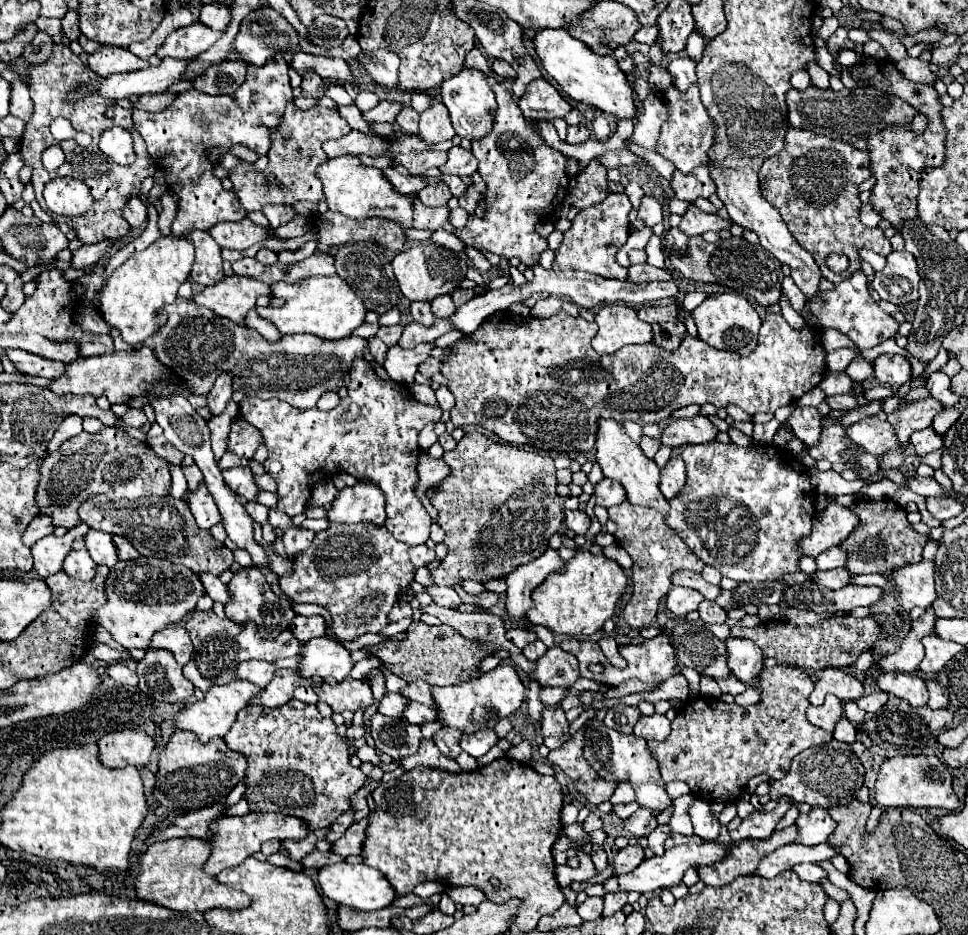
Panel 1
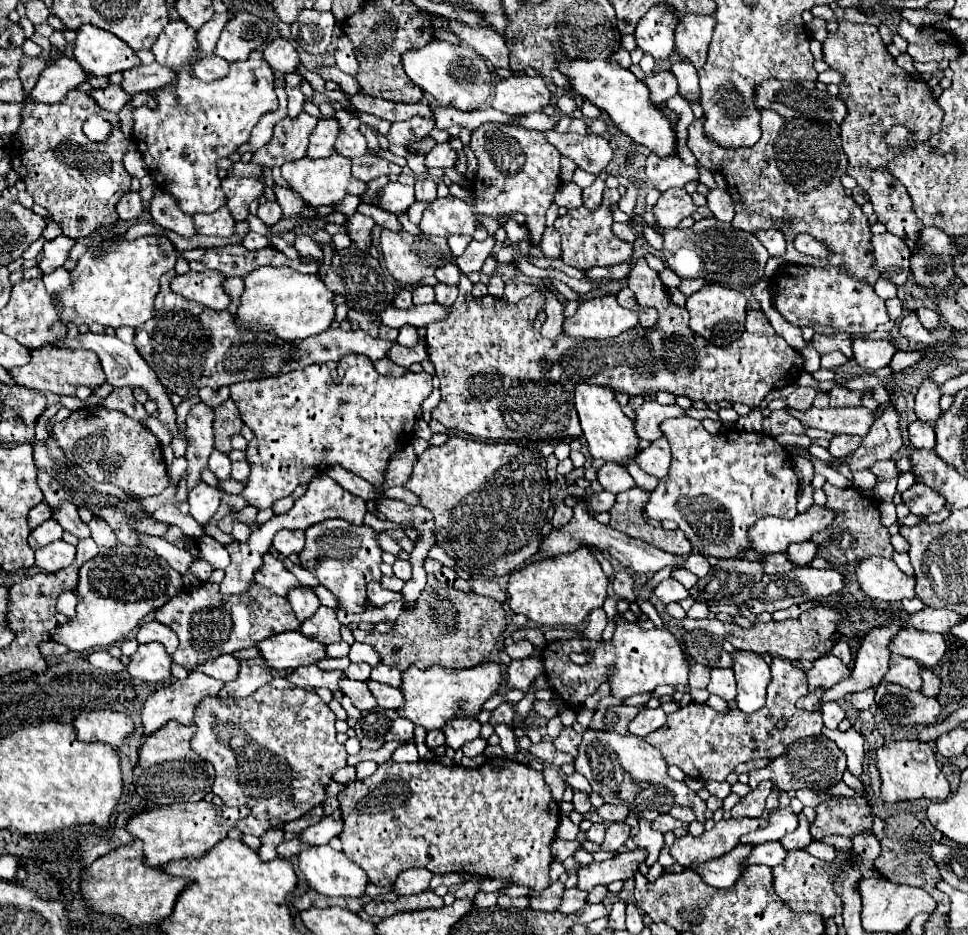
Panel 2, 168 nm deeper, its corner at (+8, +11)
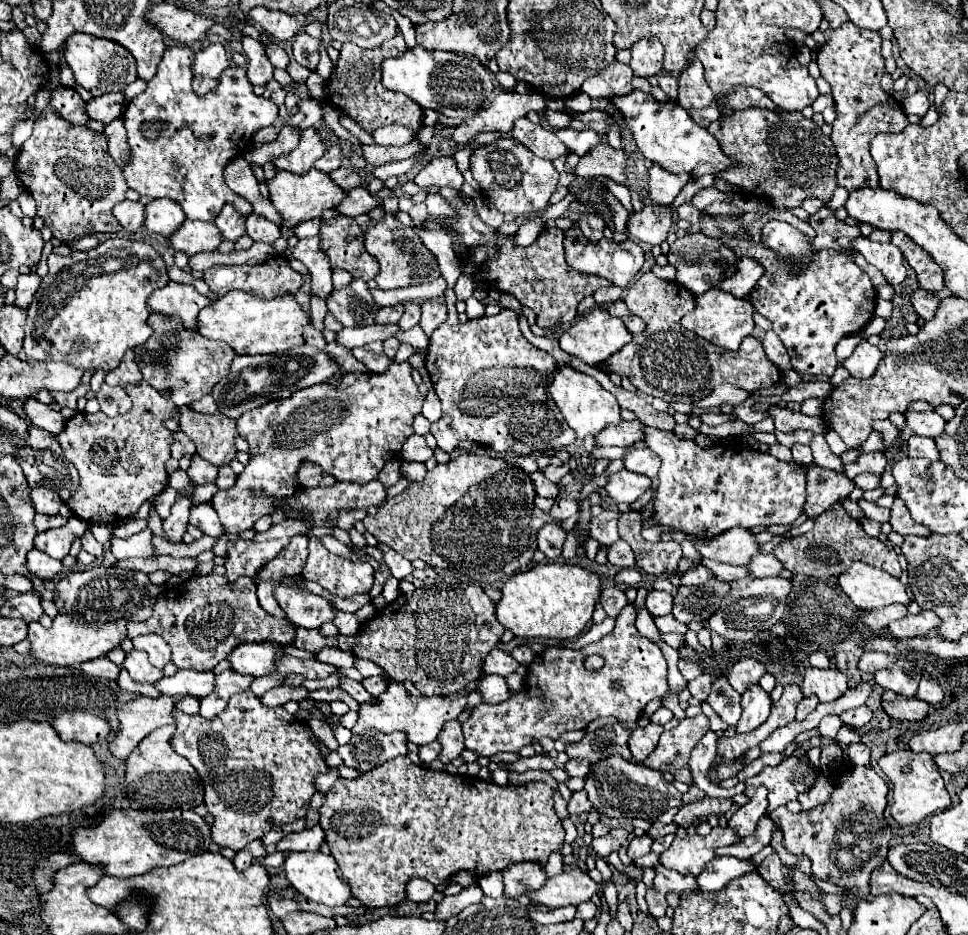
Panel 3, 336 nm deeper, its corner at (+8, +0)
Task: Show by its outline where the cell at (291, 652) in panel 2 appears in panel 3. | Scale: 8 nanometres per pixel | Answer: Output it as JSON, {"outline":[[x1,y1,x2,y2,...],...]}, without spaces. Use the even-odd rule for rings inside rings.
{"outline":[[249,642,239,644,229,656,229,664,235,672,245,676,263,676,273,672,273,656,281,656,281,646,265,644,265,642]]}

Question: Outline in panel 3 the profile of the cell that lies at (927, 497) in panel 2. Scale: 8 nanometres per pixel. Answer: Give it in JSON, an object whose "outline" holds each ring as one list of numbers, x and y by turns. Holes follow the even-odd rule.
{"outline":[[895,500,893,508,891,508,891,528,893,532,901,534,901,536,909,536,909,534,915,534,915,536,929,536,929,528,925,528,923,524,917,524,911,516,909,516,909,510,905,508,905,504,901,504,901,500]]}

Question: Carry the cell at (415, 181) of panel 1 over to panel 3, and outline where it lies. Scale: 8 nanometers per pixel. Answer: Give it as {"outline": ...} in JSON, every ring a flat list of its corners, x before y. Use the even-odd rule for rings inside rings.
{"outline":[[341,166,341,168,333,170,329,176,331,176,333,182,335,182,337,186,341,186,343,190,347,190,347,188,355,188,355,186,361,184,359,174,357,174,353,168,349,168,349,166]]}

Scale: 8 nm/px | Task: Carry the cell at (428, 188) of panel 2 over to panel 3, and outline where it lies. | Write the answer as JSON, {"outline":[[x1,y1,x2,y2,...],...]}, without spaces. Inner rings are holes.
{"outline":[[421,202,421,204,413,204,413,208,409,210,409,216,411,216,415,228,421,228,423,222,425,222,425,218,427,218,427,208,425,208,425,204,423,204,423,202]]}

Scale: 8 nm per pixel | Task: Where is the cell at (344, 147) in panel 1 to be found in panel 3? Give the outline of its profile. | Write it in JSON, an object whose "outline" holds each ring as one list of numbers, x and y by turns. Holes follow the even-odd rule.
{"outline":[[307,128,301,132,301,140,299,140,295,150,291,150,289,154,275,156,271,162,275,164,277,170,287,170,293,174,305,174,313,166,313,162,317,158,321,158,323,154,325,154,325,146,323,146,317,130]]}

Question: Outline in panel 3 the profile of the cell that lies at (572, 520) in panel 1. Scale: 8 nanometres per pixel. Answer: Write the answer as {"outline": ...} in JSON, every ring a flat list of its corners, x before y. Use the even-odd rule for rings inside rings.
{"outline":[[545,524,537,530,537,548,549,558,555,560,561,556,561,546,567,538,567,532,557,524]]}

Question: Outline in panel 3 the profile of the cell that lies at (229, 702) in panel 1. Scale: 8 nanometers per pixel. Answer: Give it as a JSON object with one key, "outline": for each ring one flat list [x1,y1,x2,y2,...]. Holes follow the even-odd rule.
{"outline":[[139,696,133,702,127,702,123,708,117,710,119,730,115,732,113,742,109,742,111,756,125,760,133,748,153,730,173,724,171,710,175,710,175,702,181,698,175,696,159,696,159,698,145,698]]}

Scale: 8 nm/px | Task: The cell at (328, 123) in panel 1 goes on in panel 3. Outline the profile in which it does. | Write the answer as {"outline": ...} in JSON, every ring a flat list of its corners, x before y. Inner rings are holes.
{"outline":[[225,204,223,210,217,214,215,224,223,236,223,240,235,242,245,234,245,216,237,216,237,210,231,204]]}

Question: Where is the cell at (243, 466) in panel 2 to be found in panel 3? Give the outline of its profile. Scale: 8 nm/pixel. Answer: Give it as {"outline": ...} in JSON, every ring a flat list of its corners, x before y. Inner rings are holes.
{"outline":[[219,466,217,470,219,470,219,472,217,472,215,486,217,486,219,490,227,490,227,488,231,488,231,486,235,484,235,480,237,480,237,474,231,470,231,466]]}

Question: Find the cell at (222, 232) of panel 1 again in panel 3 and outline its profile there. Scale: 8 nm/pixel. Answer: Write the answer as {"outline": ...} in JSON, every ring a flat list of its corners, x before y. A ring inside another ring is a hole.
{"outline":[[185,220,177,232,167,236,167,246,185,252,187,256,193,256,197,252,213,252,219,244,221,234,217,232,217,226,213,222,201,220]]}

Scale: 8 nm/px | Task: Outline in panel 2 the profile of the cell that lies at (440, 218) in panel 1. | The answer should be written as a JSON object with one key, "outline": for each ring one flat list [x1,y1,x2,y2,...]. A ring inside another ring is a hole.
{"outline":[[387,183,381,189,379,197,379,207,395,213,395,215,405,215,409,207,415,203,415,191,413,187,405,187,401,183]]}

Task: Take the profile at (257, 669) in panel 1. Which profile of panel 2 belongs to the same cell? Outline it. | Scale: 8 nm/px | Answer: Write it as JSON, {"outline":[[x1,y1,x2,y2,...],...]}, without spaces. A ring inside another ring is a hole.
{"outline":[[225,655,213,661,207,661,197,671,203,671,209,677,215,677,219,681,235,681,239,677,239,669,241,669,241,661,235,655]]}

